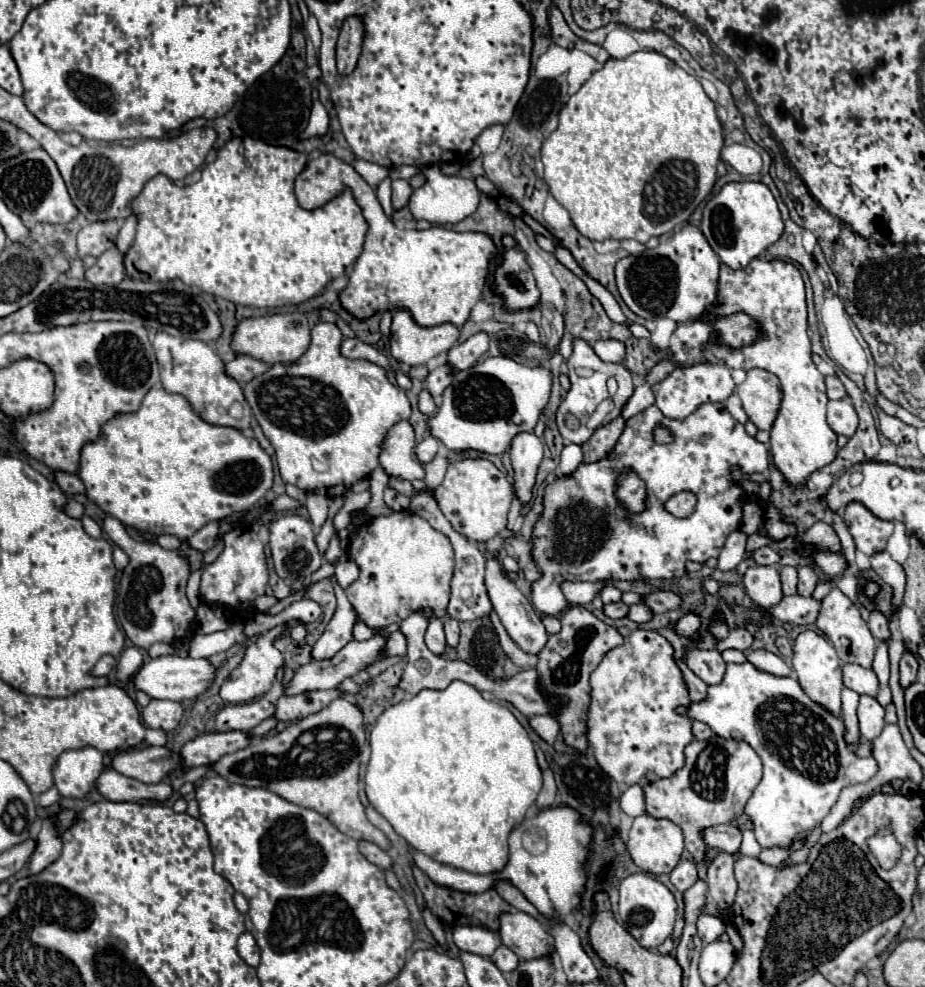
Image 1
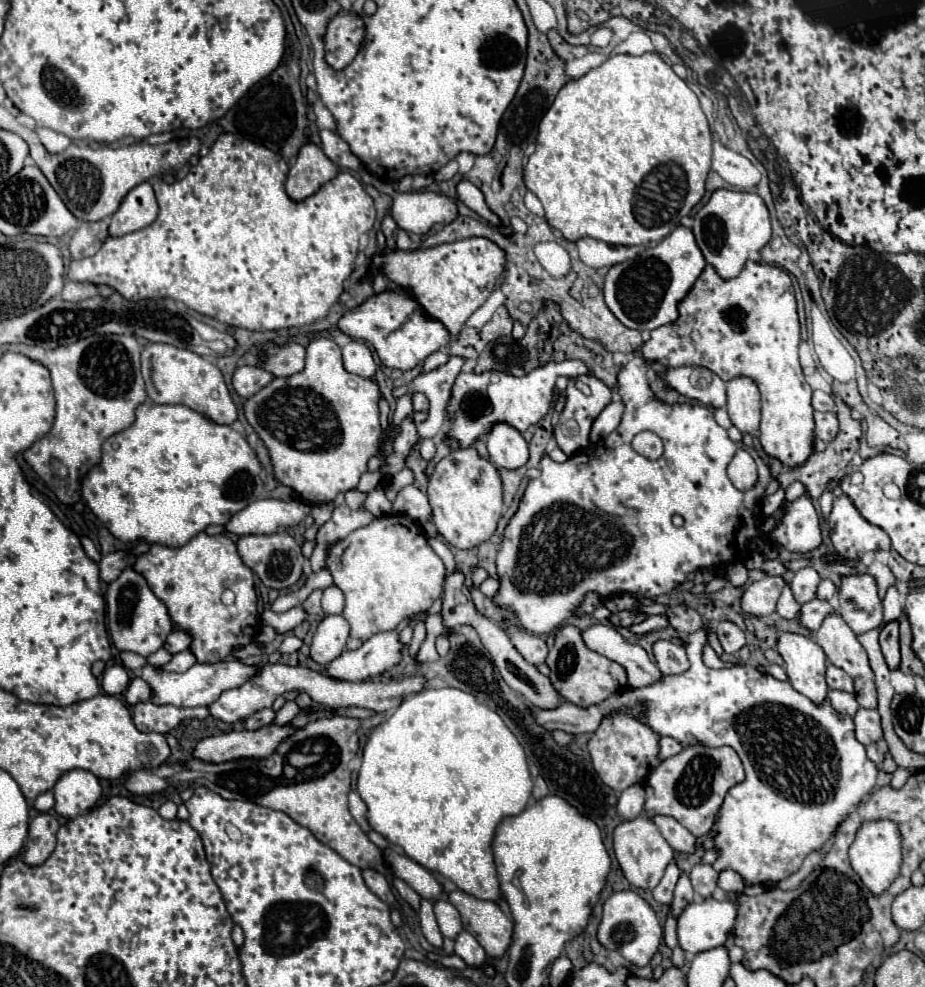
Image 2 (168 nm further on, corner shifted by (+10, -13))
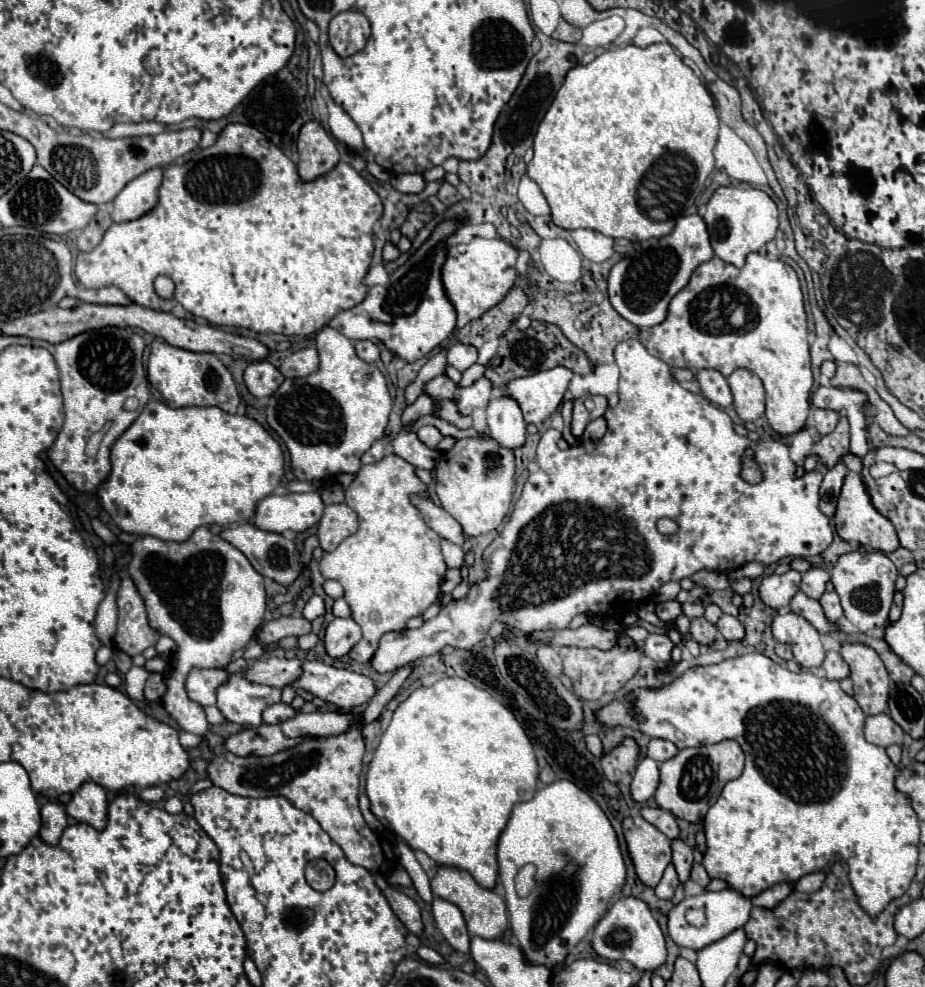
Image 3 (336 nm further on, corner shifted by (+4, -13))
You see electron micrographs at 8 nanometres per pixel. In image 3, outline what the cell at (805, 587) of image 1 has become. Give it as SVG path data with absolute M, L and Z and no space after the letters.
M813 567L807 573L803 573L803 581L801 581L801 591L807 597L819 599L825 593L825 585L829 581L829 571L821 569L821 567Z

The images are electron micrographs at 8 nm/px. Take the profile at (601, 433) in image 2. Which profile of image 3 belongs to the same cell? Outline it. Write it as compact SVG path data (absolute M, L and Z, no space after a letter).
M599 417L599 419L595 419L595 421L591 421L587 427L585 427L585 433L583 433L583 441L585 439L601 439L603 435L605 435L605 431L607 431L607 423L605 423L605 419L603 417Z

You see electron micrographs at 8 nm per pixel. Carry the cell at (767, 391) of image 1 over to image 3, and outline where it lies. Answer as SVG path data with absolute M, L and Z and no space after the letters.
M735 369L727 383L731 387L733 399L735 399L735 411L743 421L757 421L765 417L765 391L761 379L747 371L747 369Z

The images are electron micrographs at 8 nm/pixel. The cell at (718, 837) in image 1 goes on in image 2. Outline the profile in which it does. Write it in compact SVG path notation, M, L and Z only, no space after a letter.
M657 815L655 819L655 825L659 827L661 835L665 837L665 841L679 853L685 853L685 855L693 855L695 853L695 847L697 847L697 837L685 829L683 825L679 825L673 817L661 817Z

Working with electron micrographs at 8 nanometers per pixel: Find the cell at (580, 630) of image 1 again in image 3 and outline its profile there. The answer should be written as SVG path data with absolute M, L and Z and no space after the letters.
M621 635L617 643L607 651L561 647L559 655L563 659L563 673L573 681L575 695L587 701L597 701L601 695L617 693L635 675L635 671L639 669L639 659L641 659L641 651L627 635Z

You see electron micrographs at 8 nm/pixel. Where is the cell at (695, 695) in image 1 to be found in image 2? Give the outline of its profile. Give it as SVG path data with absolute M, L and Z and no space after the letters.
M593 625L583 631L583 639L589 649L623 665L631 687L653 685L659 677L663 677L659 667L647 657L645 649L627 643L613 625Z

